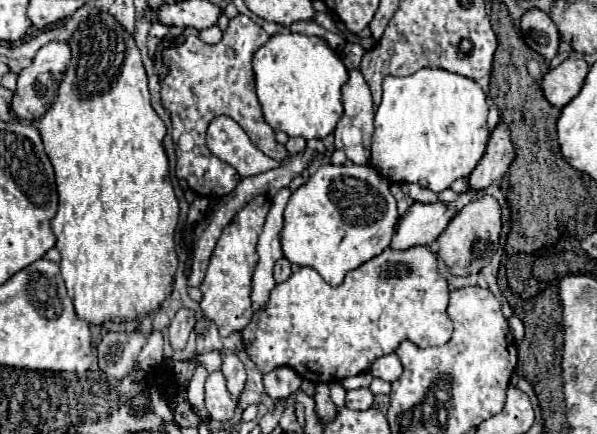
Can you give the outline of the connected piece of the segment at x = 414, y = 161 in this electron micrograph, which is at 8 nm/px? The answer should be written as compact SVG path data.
M423 68L411 76L385 76L383 78L383 100L375 114L375 134L371 150L371 166L389 182L403 184L415 182L419 186L443 192L453 180L465 178L473 172L481 160L489 130L487 130L487 96L481 86L465 76L441 70Z

